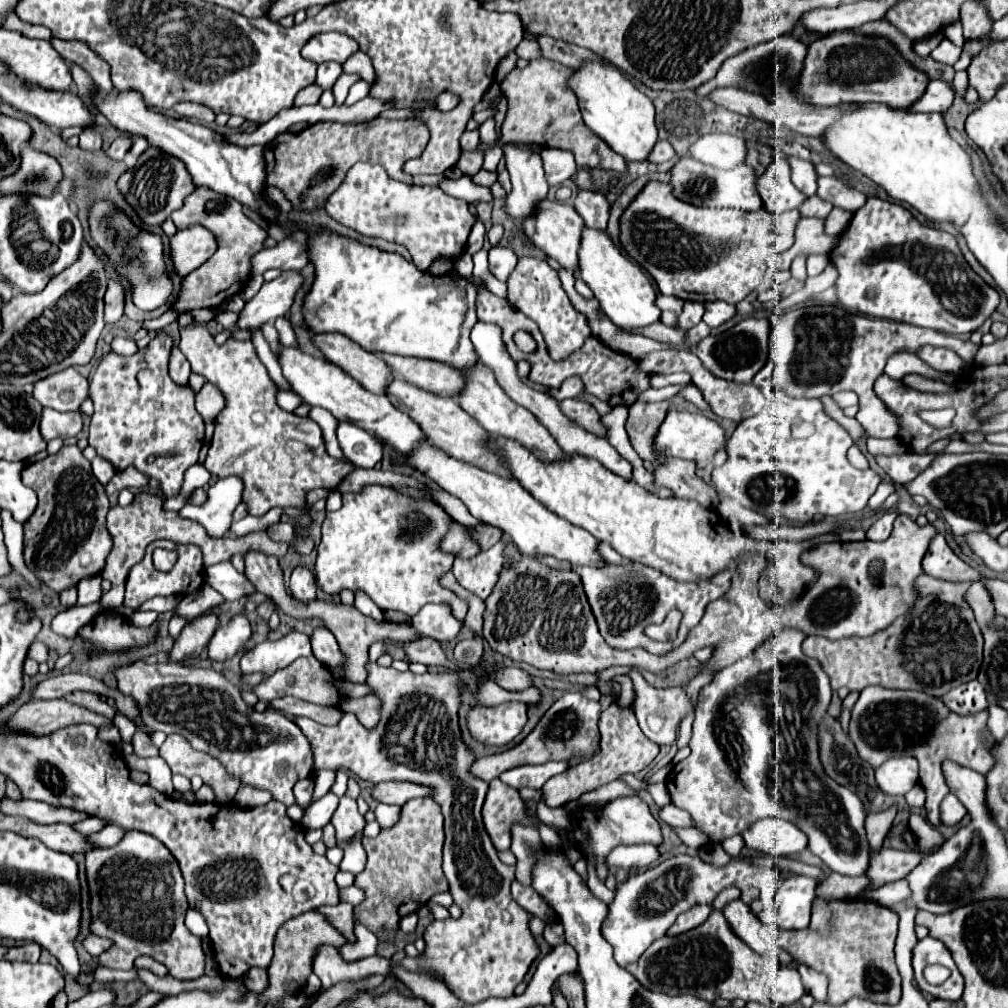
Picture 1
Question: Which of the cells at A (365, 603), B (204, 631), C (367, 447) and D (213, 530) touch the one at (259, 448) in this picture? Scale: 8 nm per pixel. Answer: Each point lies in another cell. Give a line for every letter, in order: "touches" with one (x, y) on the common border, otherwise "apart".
A: apart
B: apart
C: touches (351, 463)
D: touches (241, 479)

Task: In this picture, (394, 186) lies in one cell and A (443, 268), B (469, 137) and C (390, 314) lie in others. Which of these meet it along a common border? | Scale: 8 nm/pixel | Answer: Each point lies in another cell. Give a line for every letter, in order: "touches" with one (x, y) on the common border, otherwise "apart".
A: touches (436, 260)
B: apart
C: touches (418, 268)

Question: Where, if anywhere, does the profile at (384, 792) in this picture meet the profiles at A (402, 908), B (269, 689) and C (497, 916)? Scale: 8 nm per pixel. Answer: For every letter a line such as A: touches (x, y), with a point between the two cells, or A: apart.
A: touches (415, 798)
B: apart
C: touches (407, 781)

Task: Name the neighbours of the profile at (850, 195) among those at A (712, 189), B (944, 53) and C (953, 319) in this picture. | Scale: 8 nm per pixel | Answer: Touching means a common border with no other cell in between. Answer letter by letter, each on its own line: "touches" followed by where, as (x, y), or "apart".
A: apart
B: apart
C: touches (862, 205)

